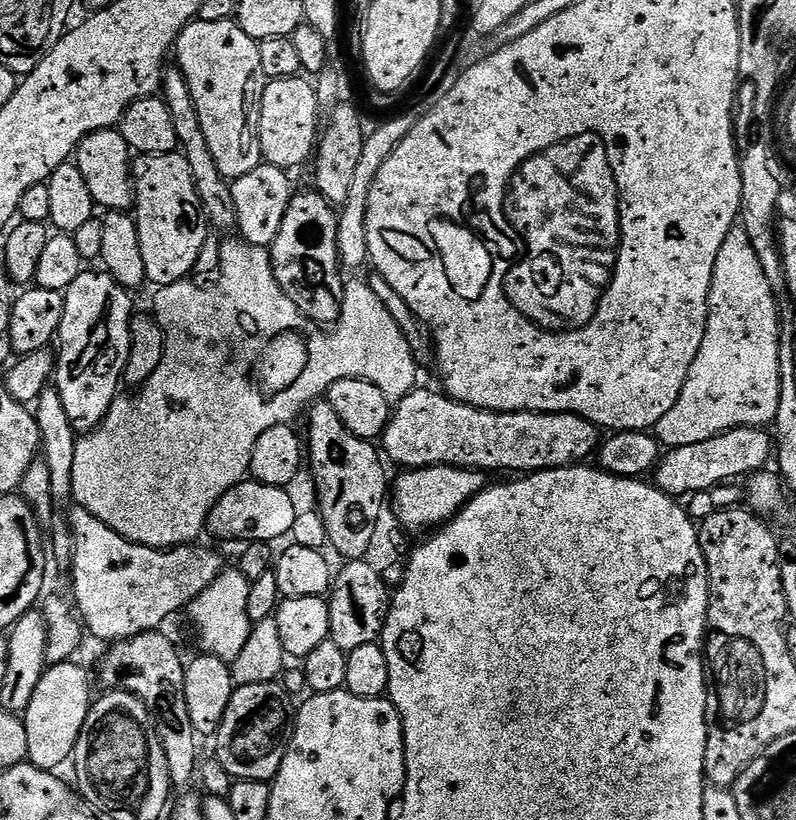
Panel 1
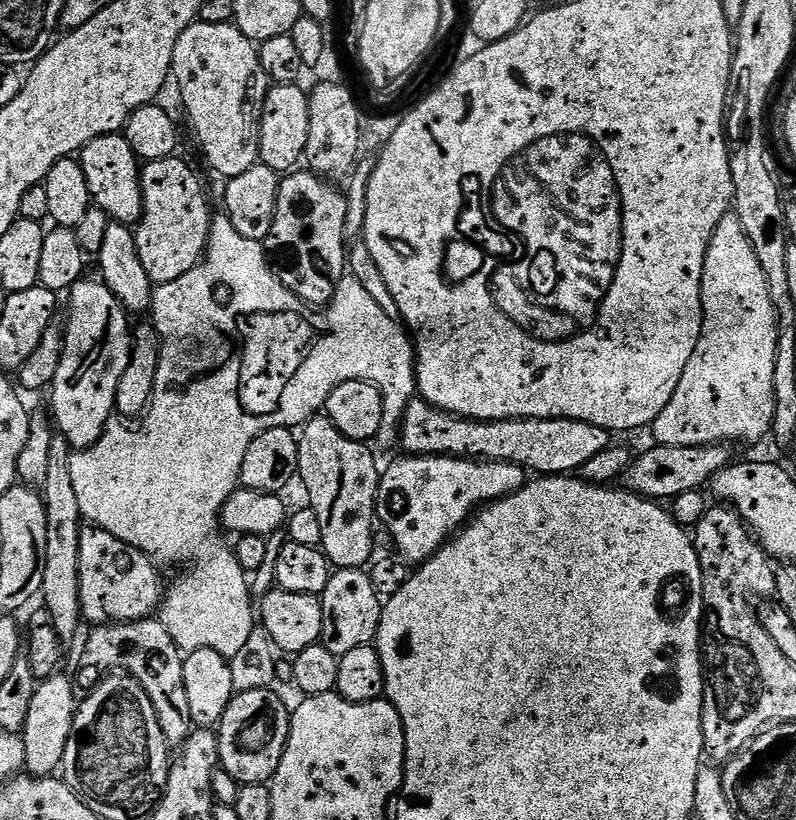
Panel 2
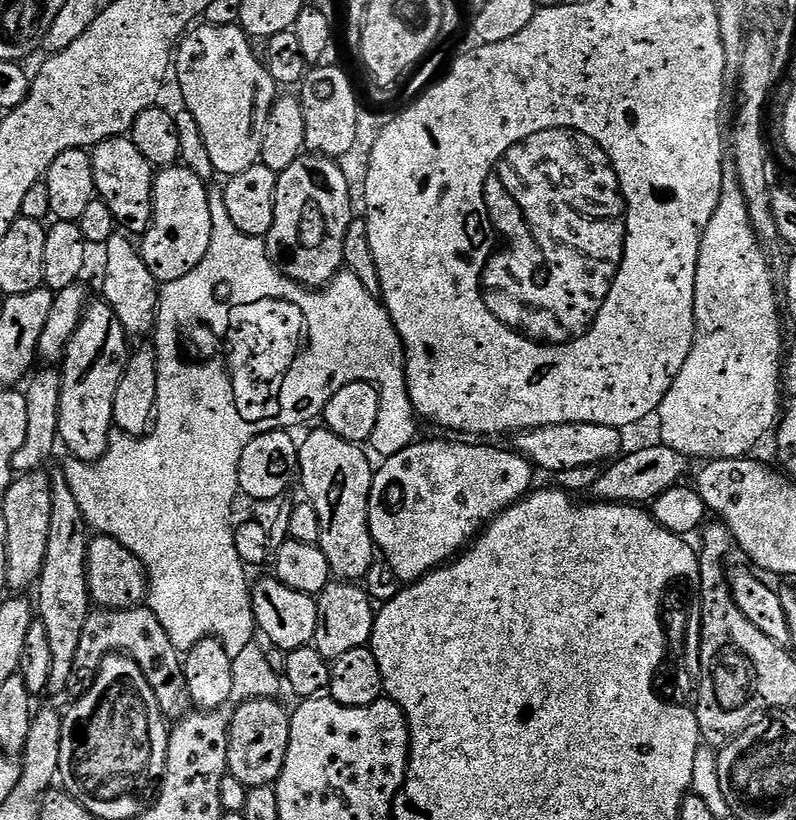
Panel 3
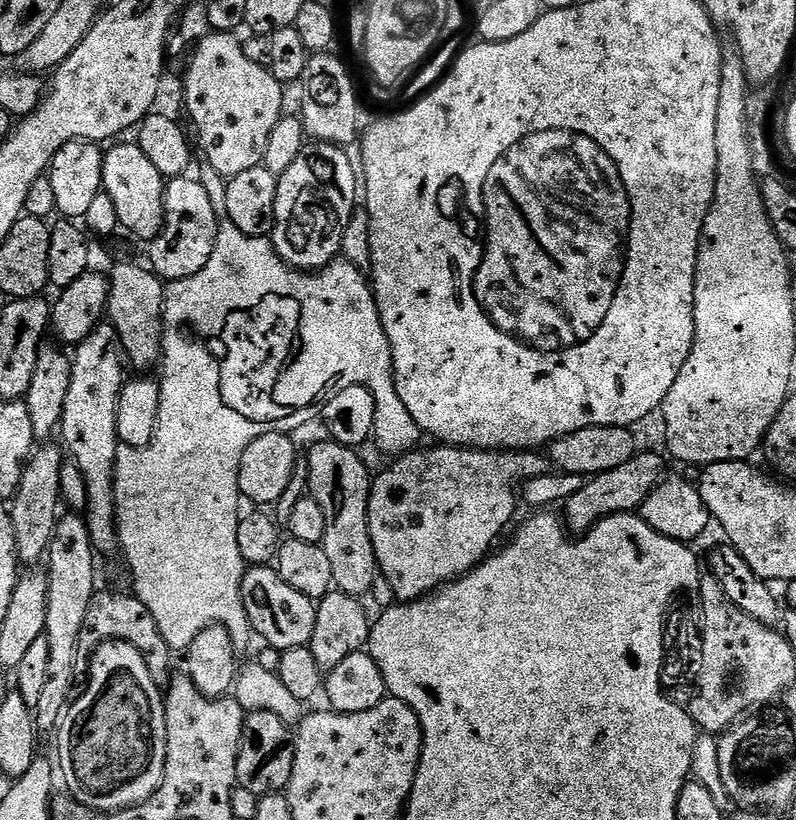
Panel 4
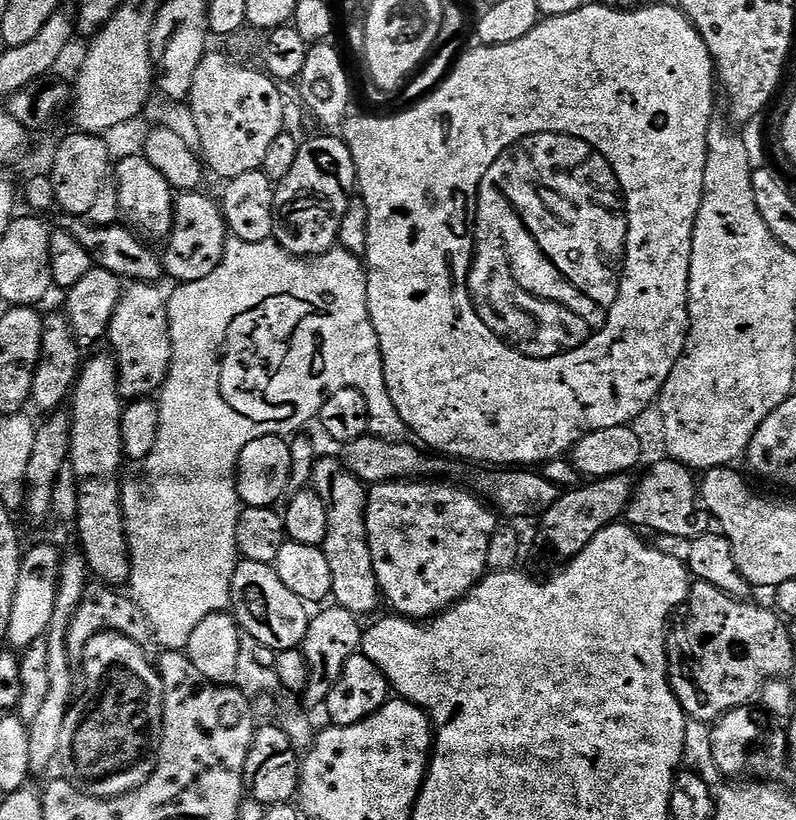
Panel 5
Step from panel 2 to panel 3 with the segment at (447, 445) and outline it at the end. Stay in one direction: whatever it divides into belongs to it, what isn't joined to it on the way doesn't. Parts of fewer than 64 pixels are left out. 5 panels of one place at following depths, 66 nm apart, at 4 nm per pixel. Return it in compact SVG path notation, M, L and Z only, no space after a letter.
M559 424L545 428L531 428L515 437L515 451L525 457L542 473L555 474L574 470L574 466L601 466L617 459L623 453L622 434L619 428L597 424Z

